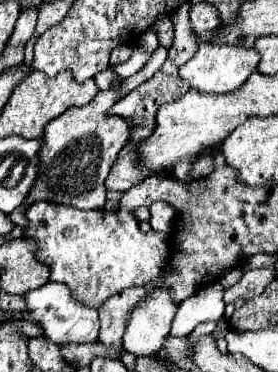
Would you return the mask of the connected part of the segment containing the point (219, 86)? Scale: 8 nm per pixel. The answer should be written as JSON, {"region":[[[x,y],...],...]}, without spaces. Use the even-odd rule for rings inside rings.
{"region":[[[202,42],[194,58],[190,58],[186,64],[180,66],[180,76],[190,84],[192,90],[206,92],[206,94],[228,94],[238,90],[248,76],[258,68],[258,52],[254,48],[236,48],[236,46],[226,46],[226,44],[210,44]]]}

